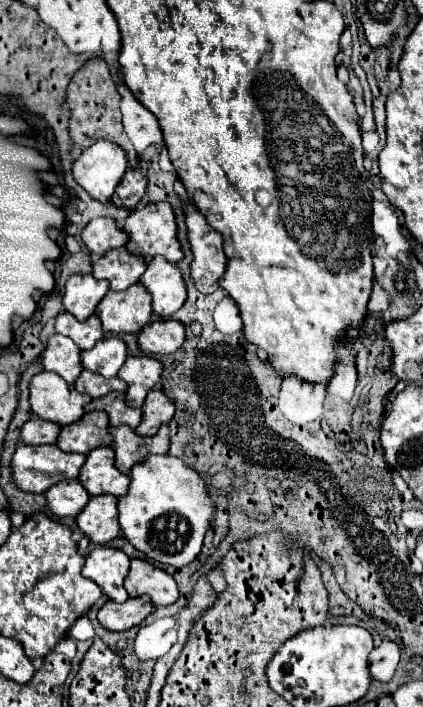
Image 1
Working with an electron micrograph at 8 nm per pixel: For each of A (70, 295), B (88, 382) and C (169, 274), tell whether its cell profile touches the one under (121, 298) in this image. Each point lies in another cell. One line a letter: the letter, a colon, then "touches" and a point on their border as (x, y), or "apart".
A: touches (100, 301)
B: apart
C: touches (147, 295)

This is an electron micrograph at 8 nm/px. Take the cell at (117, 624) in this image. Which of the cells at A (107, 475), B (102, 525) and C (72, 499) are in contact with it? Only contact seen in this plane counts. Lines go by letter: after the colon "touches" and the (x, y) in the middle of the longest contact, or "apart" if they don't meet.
A: apart
B: apart
C: apart

